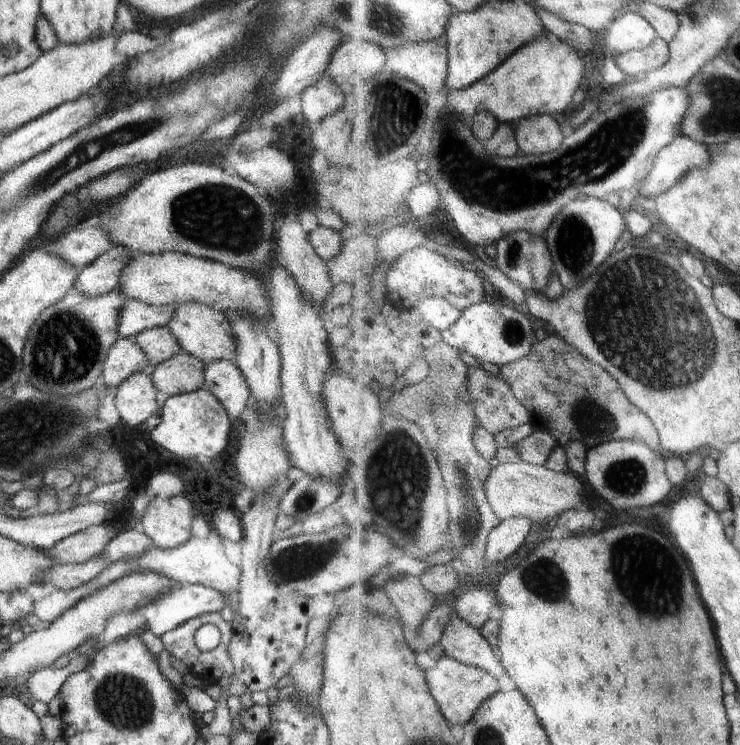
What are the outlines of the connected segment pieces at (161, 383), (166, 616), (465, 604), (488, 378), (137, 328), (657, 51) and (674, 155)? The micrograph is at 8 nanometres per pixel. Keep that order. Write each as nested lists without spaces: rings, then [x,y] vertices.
[[[182,351],[148,372],[156,390],[171,397],[205,387],[205,365],[204,361]]]
[[[176,582],[176,586],[174,586],[168,594],[156,598],[154,602],[148,602],[148,604],[140,606],[140,608],[136,610],[136,614],[142,616],[150,631],[156,636],[161,637],[165,632],[197,616],[210,613],[221,613],[227,604],[227,599],[213,588],[206,588],[206,586],[202,586],[201,584],[184,584]]]
[[[471,585],[463,593],[456,596],[455,611],[458,618],[468,622],[474,628],[484,628],[490,620],[490,610],[498,604],[494,590],[488,591],[486,587]]]
[[[472,365],[470,367],[472,373],[470,381],[473,384],[471,387],[472,400],[474,400],[474,410],[476,410],[476,421],[482,424],[492,434],[500,434],[502,430],[508,430],[508,428],[518,428],[522,424],[528,424],[528,422],[536,421],[534,414],[531,410],[516,396],[514,389],[510,386],[509,382],[506,382],[501,375],[494,376],[490,374],[488,370],[484,370],[482,366]]]
[[[127,298],[118,314],[118,332],[122,338],[135,338],[151,328],[168,327],[177,305],[156,306]]]
[[[662,37],[652,44],[652,48],[641,51],[630,51],[622,55],[618,62],[620,68],[628,74],[631,79],[638,79],[653,70],[662,68],[670,60],[670,46]]]
[[[678,136],[666,150],[662,150],[660,158],[656,158],[654,168],[642,186],[642,196],[658,196],[668,192],[672,184],[686,174],[688,166],[704,166],[710,158],[712,156],[706,144]]]

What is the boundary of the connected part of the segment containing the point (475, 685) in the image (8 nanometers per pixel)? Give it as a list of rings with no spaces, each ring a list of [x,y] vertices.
[[[448,655],[437,660],[437,665],[434,668],[427,670],[427,677],[432,694],[436,697],[448,722],[451,725],[454,724],[454,726],[470,723],[478,714],[480,708],[487,703],[487,700],[490,700],[502,689],[502,686],[498,686],[498,684],[501,684],[500,680],[494,678],[492,674],[488,674],[486,670],[461,663]]]

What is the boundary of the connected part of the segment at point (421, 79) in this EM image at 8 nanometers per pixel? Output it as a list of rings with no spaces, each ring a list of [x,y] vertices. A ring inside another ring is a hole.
[[[426,42],[418,46],[410,45],[404,50],[388,52],[388,66],[394,74],[416,82],[426,92],[448,92],[448,46],[440,42]]]

